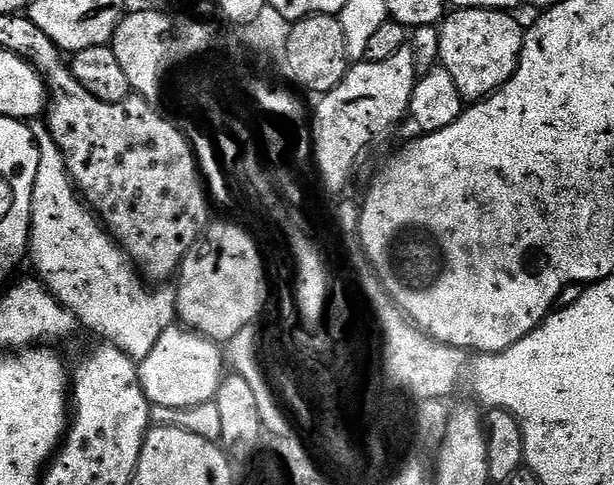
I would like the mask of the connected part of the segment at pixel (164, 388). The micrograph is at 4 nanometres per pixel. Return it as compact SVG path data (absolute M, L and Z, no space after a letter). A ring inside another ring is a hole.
M174 324L158 336L158 344L139 363L140 383L144 395L153 407L165 406L168 410L181 412L215 399L219 386L226 377L226 354L217 343L195 330Z

